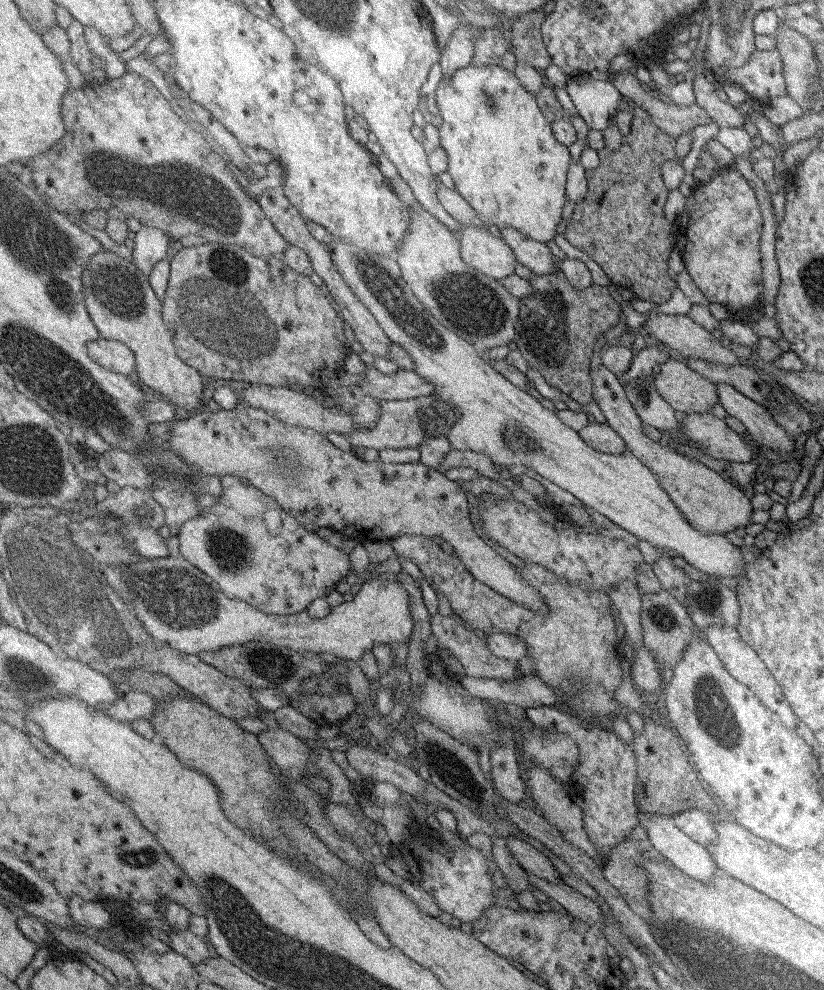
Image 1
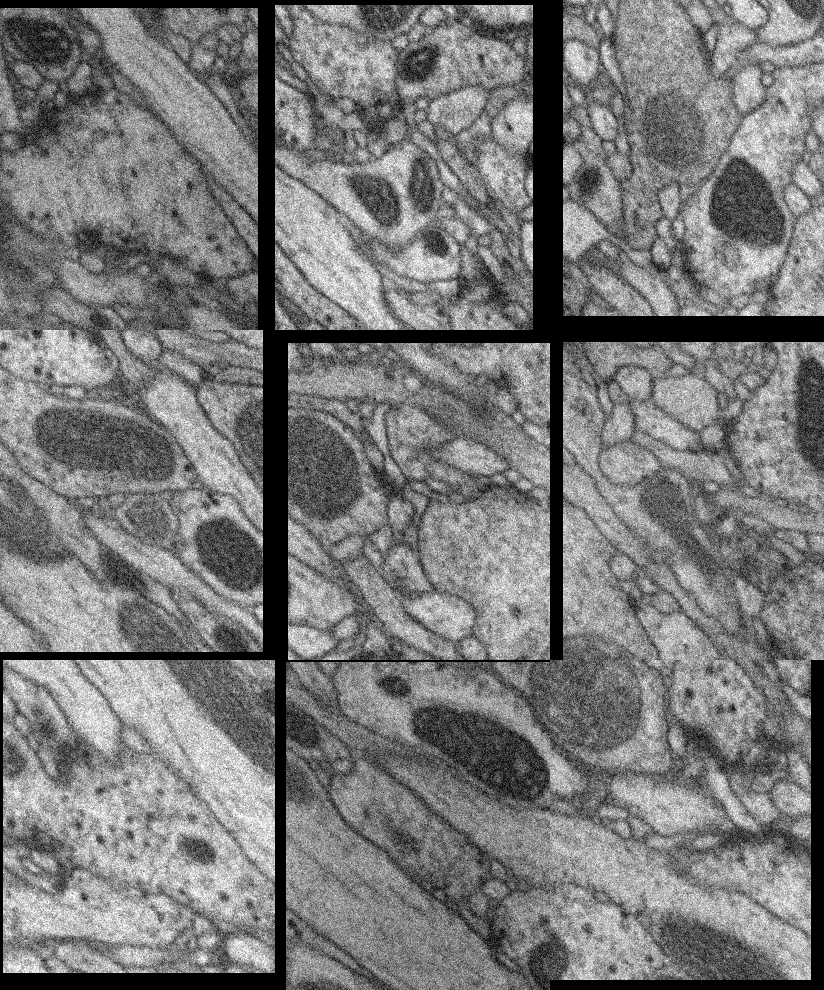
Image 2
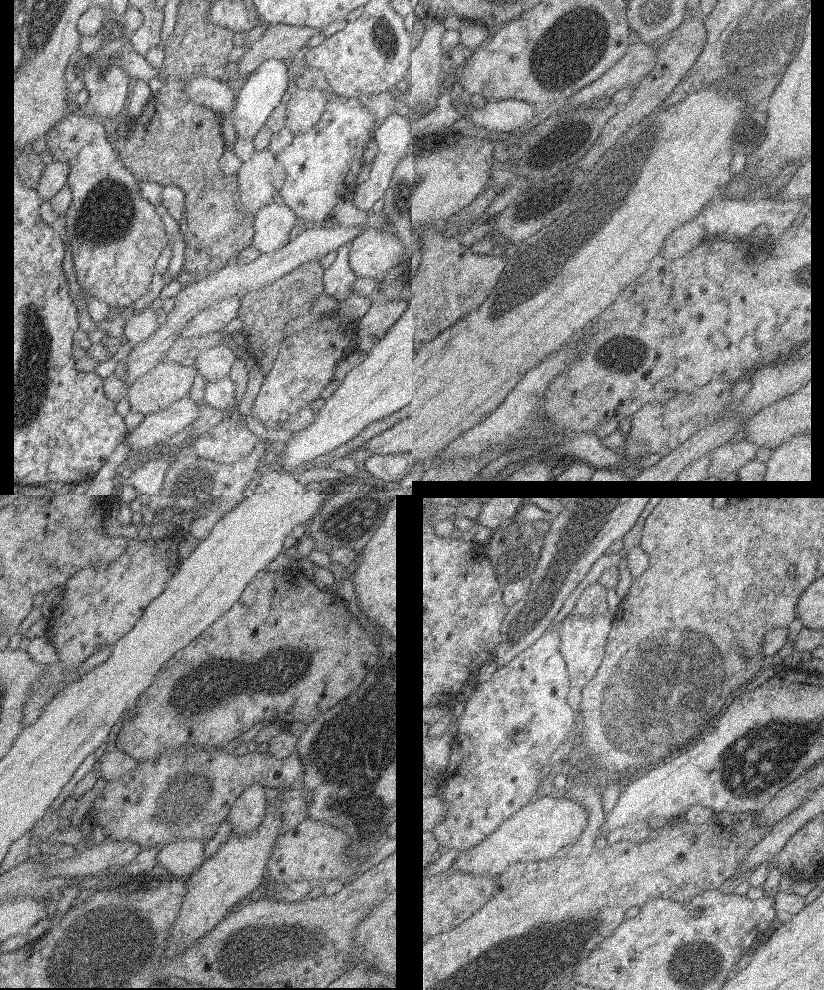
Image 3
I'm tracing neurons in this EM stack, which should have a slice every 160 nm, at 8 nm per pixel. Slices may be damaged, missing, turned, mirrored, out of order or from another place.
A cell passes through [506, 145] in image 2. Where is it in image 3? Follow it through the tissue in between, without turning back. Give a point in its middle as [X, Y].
[306, 107]

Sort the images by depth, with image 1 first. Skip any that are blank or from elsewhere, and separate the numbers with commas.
1, 3, 2

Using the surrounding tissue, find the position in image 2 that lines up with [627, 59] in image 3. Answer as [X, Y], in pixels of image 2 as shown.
[170, 560]

